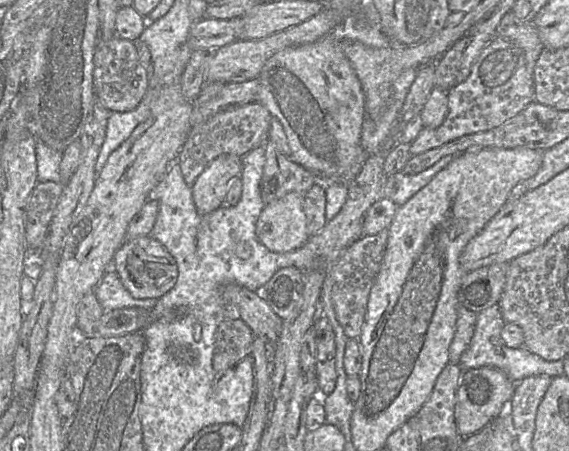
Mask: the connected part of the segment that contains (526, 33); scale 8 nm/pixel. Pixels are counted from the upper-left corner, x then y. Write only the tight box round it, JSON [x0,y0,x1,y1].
[495,20,544,73]

